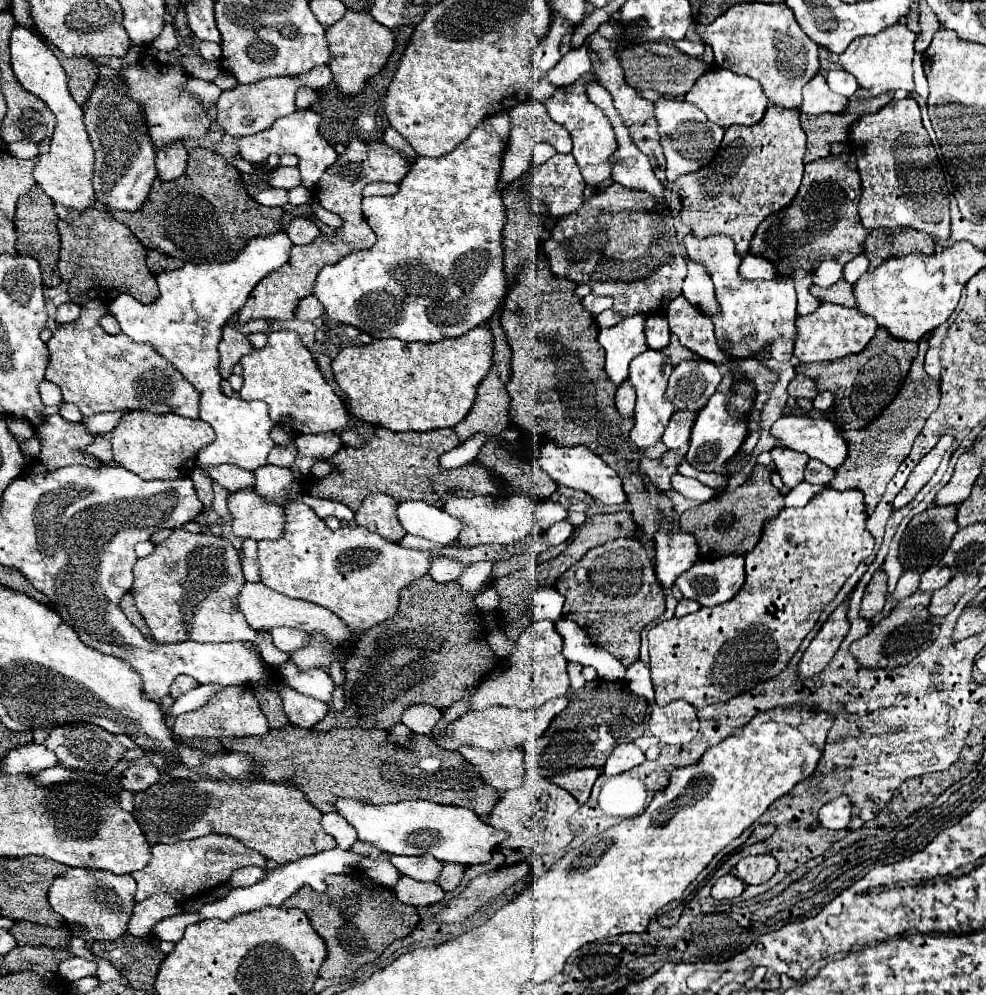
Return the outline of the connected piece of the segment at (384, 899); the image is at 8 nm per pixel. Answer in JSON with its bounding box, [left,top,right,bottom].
[283,869,419,979]

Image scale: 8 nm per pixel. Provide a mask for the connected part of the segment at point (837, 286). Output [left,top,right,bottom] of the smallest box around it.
[809,279,855,307]

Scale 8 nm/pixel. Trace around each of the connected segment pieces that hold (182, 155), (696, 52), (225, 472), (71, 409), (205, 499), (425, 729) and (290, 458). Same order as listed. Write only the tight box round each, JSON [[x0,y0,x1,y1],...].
[[157,143,189,181],[675,39,705,57],[201,465,255,491],[59,403,83,421],[191,467,213,511],[403,705,443,735],[267,443,297,467]]

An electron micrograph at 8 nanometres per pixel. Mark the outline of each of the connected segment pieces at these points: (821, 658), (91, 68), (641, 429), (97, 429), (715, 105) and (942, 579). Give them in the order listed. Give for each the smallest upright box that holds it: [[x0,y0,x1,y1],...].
[[797,601,849,681],[59,55,97,107],[629,351,673,451],[83,411,125,435],[685,69,767,129],[919,565,953,593]]

